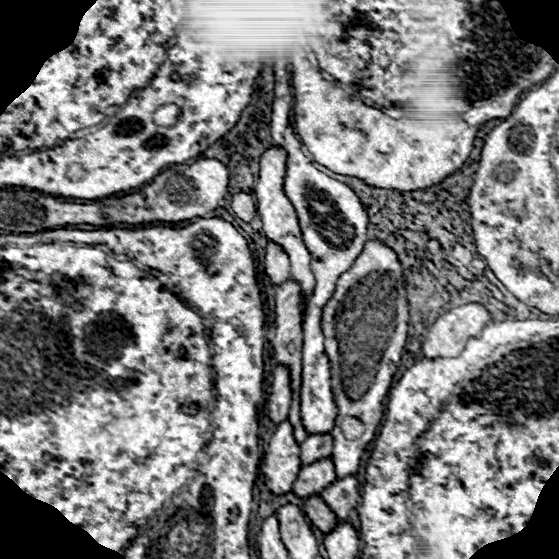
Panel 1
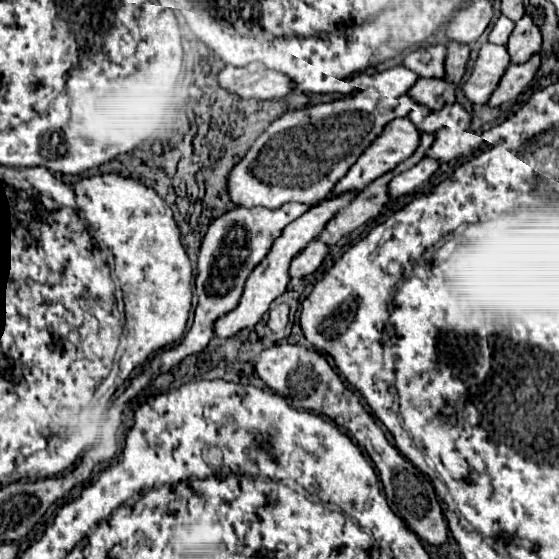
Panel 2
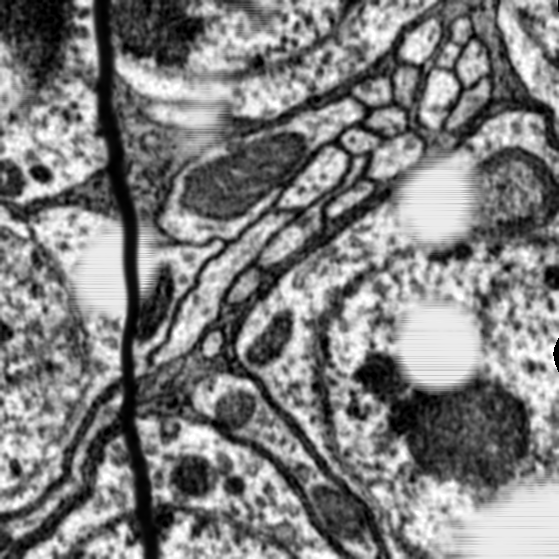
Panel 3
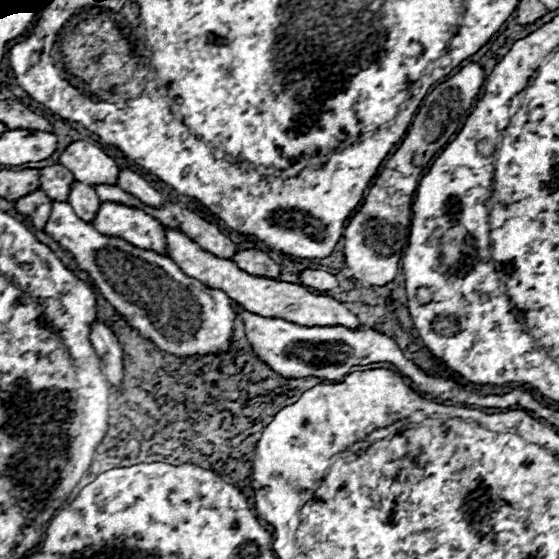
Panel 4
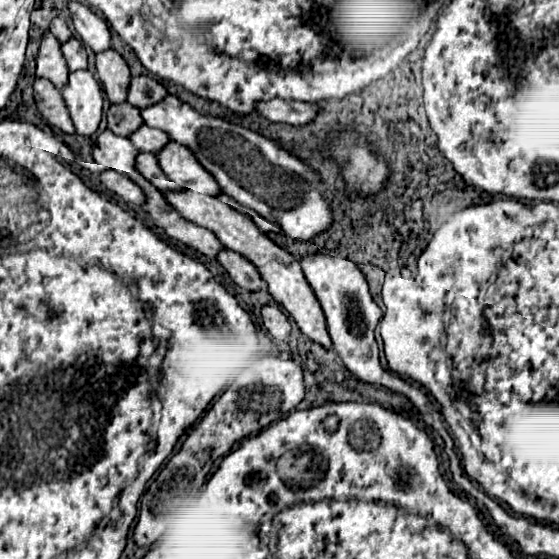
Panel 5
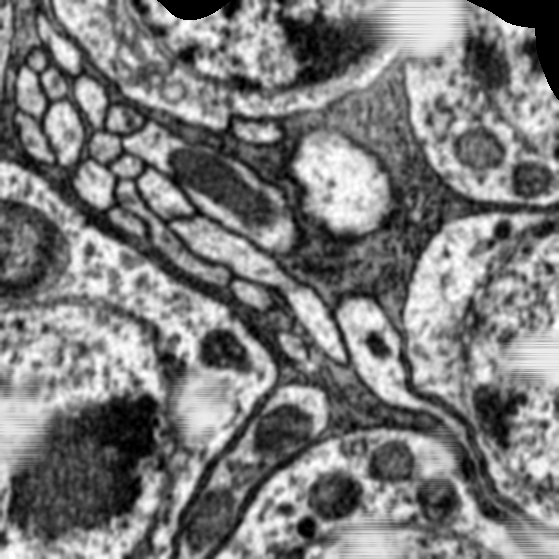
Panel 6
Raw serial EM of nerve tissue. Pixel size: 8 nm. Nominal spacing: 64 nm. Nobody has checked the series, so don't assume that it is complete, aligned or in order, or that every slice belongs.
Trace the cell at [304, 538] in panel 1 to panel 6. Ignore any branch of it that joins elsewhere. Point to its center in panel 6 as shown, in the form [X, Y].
[61, 123]

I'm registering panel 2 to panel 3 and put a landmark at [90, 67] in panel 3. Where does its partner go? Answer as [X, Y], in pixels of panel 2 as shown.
[138, 35]

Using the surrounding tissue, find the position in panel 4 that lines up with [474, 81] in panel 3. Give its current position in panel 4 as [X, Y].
[1, 123]

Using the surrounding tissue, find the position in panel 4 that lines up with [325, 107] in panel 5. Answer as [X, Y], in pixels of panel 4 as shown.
[107, 370]

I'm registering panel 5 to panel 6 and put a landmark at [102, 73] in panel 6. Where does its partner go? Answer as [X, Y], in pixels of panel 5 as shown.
[122, 41]

